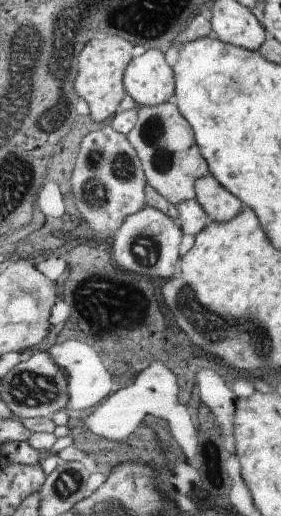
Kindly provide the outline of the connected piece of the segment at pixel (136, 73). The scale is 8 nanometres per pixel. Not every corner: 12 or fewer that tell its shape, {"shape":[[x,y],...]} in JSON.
{"shape":[[149,49],[126,68],[125,87],[140,107],[173,101],[175,71]]}

